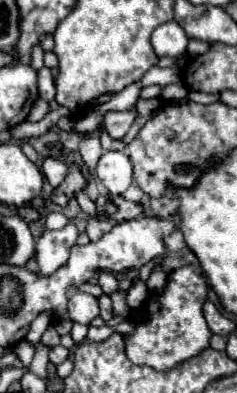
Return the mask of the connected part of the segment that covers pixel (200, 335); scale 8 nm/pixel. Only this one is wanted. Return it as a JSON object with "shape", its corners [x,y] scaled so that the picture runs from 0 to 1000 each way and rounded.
{"shape":[[[768,677],[751,687],[734,687],[709,702],[709,723],[692,733],[684,748],[633,748],[616,774],[608,774],[608,804],[591,819],[574,819],[574,845],[557,855],[532,855],[532,906],[565,921],[565,926],[616,926],[650,941],[717,941],[743,926],[844,901],[861,885],[878,885],[895,845],[852,804],[852,774],[869,763],[869,712],[861,702],[827,697],[810,677]]]}

